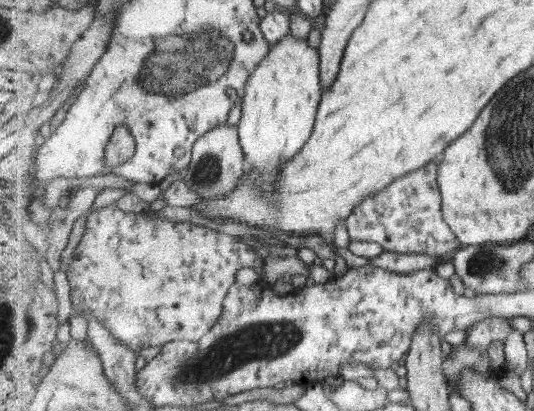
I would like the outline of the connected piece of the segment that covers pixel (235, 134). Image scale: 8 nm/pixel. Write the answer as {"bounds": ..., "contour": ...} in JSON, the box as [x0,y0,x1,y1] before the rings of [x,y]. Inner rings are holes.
{"bounds":[181,124,246,199],"contour":[[[220,124],[197,140],[193,148],[192,162],[186,172],[182,173],[181,178],[187,187],[202,199],[214,198],[228,194],[238,186],[238,180],[246,172],[246,164],[246,154],[242,150],[238,128]]]}

